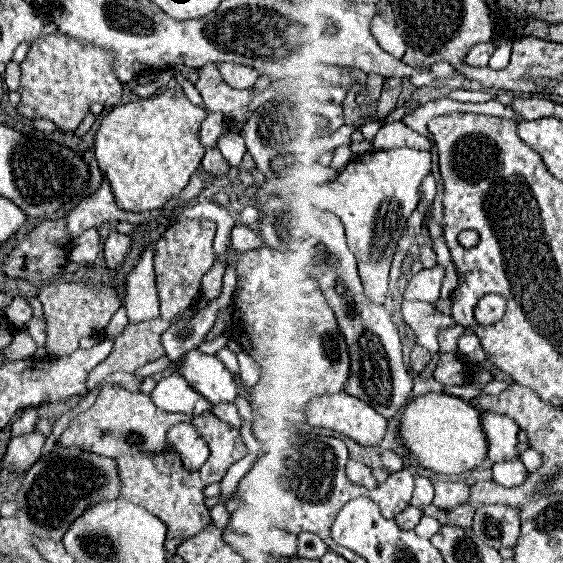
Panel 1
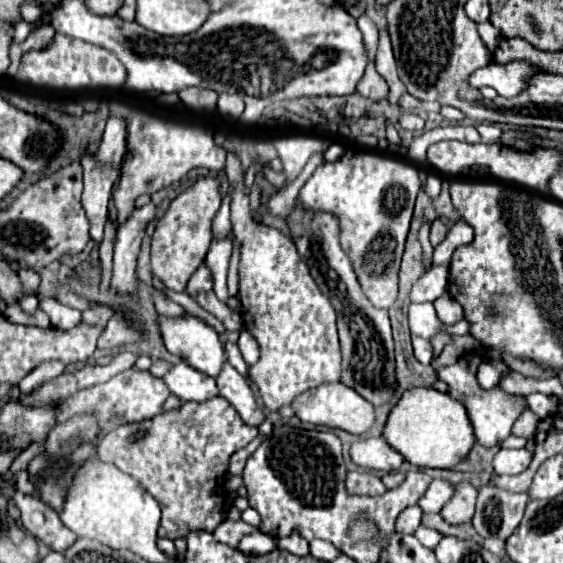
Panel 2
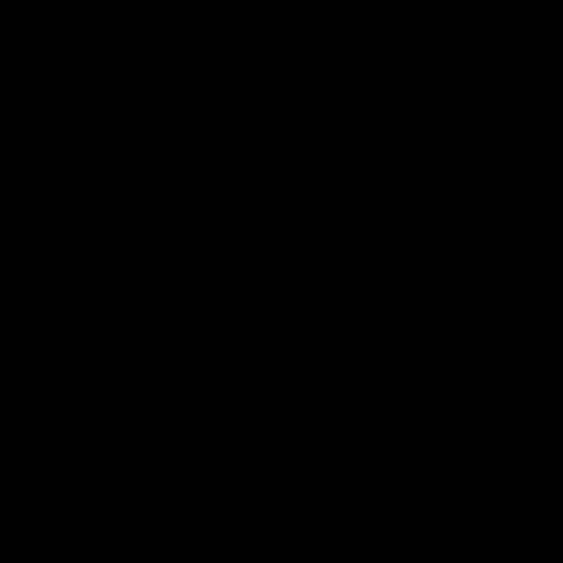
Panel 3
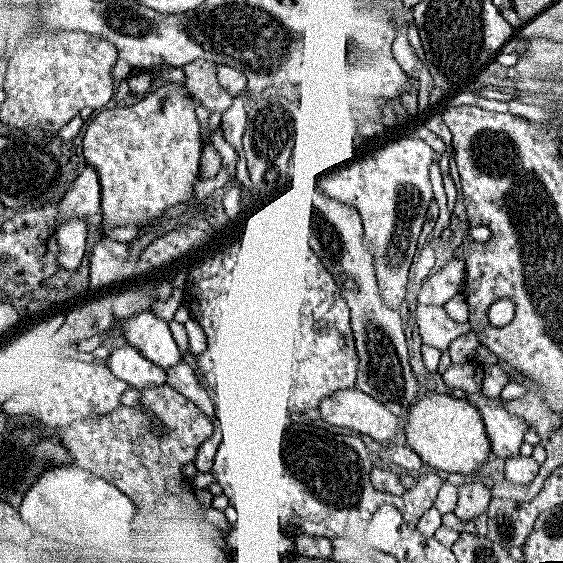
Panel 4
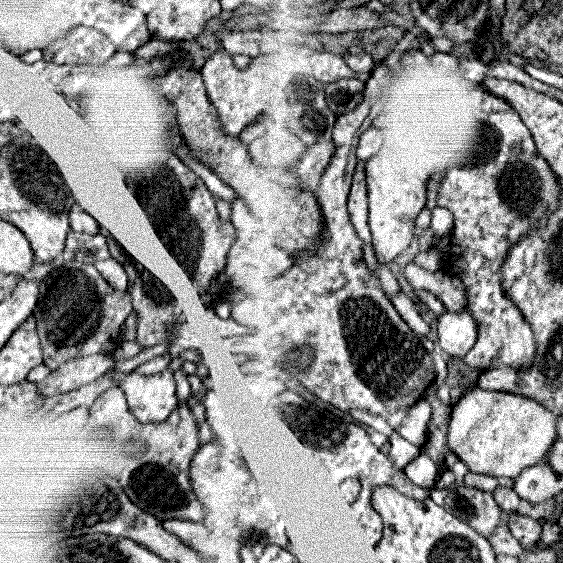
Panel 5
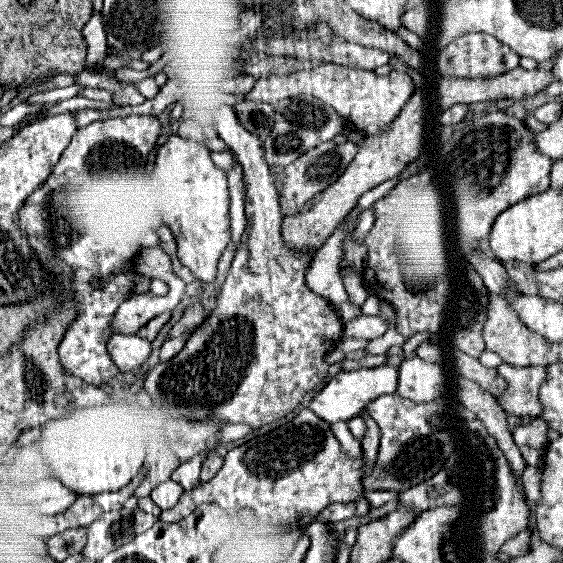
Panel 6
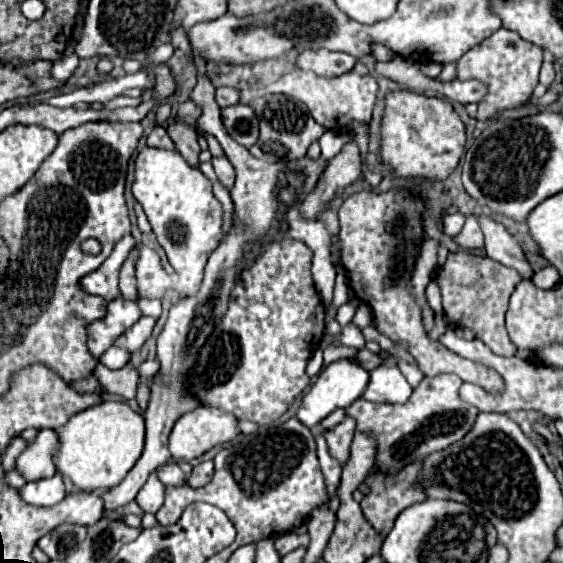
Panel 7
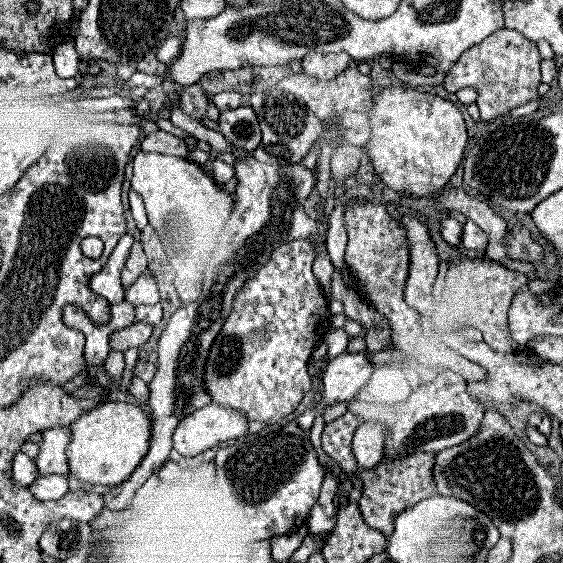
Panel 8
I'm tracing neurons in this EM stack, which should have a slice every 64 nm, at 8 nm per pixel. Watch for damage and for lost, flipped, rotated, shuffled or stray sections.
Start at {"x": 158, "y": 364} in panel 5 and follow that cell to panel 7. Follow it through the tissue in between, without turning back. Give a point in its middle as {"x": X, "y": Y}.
{"x": 412, "y": 374}

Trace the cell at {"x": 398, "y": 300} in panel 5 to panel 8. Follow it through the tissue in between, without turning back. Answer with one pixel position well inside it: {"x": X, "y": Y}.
{"x": 143, "y": 369}

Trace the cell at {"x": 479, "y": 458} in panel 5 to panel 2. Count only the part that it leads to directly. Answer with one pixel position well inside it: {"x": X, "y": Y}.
{"x": 427, "y": 428}

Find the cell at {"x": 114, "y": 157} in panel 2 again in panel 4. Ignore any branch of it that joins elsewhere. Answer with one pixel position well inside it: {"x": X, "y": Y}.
{"x": 82, "y": 202}

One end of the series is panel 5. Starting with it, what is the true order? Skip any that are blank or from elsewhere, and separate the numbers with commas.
5, 6, 7, 8, 1, 4, 2

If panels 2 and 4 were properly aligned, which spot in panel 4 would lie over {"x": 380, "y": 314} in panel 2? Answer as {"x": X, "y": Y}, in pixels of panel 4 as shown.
{"x": 390, "y": 317}

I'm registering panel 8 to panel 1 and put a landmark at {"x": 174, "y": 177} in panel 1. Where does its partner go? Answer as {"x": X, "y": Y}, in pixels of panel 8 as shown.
{"x": 388, "y": 169}

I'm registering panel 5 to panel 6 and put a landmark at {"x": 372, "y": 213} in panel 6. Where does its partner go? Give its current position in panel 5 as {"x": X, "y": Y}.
{"x": 225, "y": 214}

